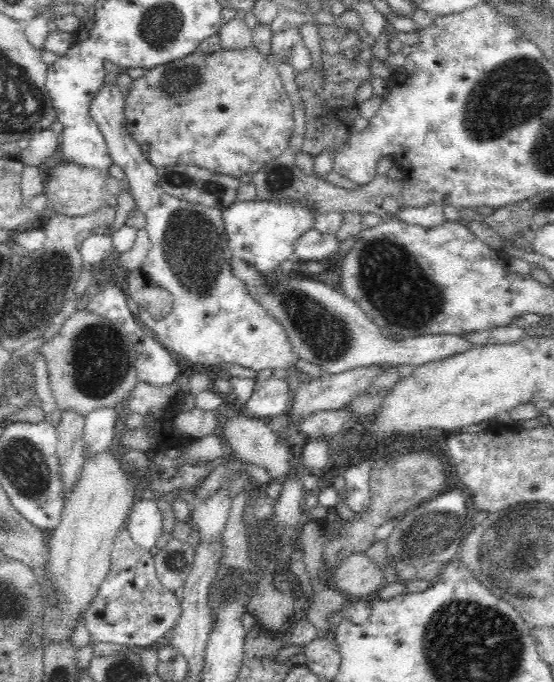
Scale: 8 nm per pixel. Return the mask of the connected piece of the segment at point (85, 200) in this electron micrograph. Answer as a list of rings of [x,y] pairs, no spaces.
[[[64,162],[48,174],[43,193],[47,197],[50,212],[72,217],[84,216],[98,210],[107,204],[109,195],[102,172],[73,162]]]

